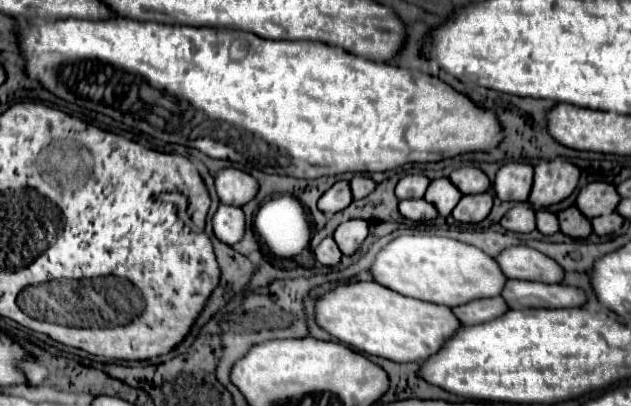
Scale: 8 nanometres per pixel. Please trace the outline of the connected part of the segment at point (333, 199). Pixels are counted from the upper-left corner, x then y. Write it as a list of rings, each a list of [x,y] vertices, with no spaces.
[[[339,181],[335,183],[329,191],[323,193],[323,197],[319,199],[319,209],[323,213],[339,213],[341,209],[347,209],[353,201],[353,195],[351,195],[351,189],[349,189],[349,183],[347,181]]]

